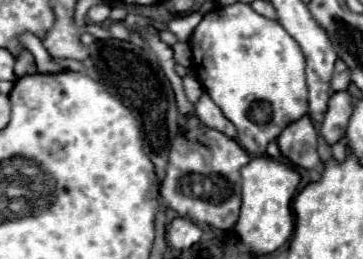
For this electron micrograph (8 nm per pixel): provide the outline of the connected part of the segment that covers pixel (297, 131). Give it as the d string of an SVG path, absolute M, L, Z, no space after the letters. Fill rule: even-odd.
M308 115L290 123L286 131L278 137L278 147L284 157L288 157L294 165L304 169L314 169L320 163L318 157L318 133Z

